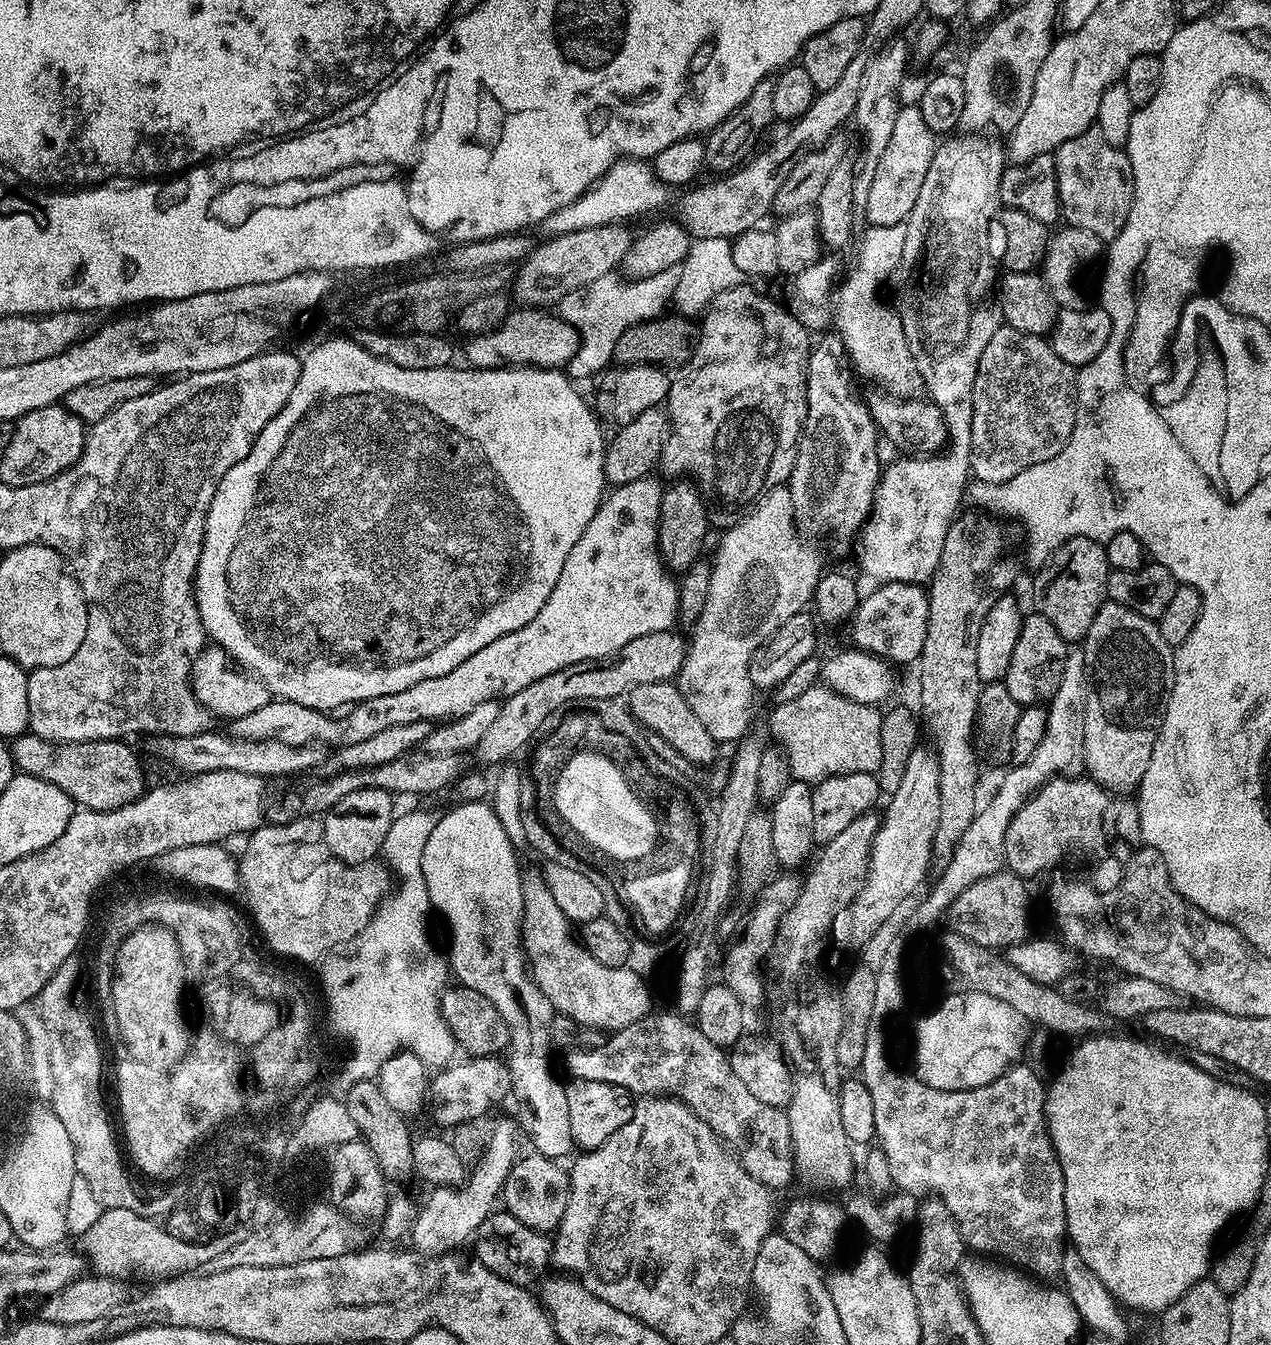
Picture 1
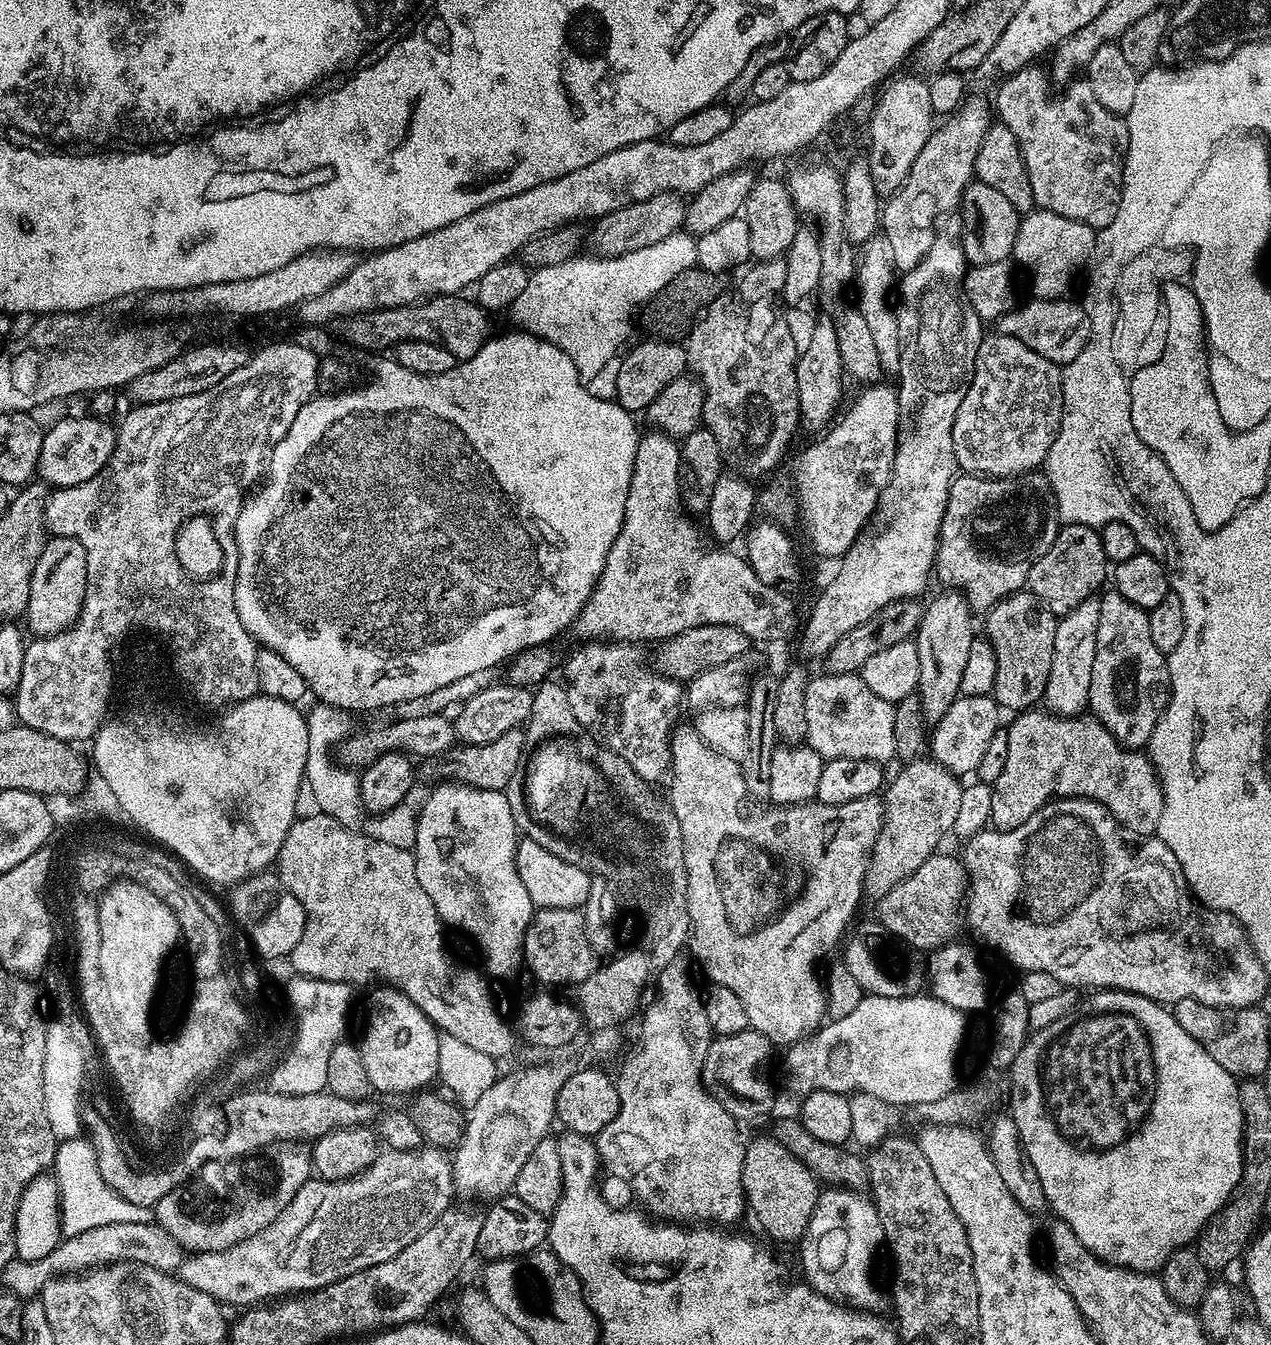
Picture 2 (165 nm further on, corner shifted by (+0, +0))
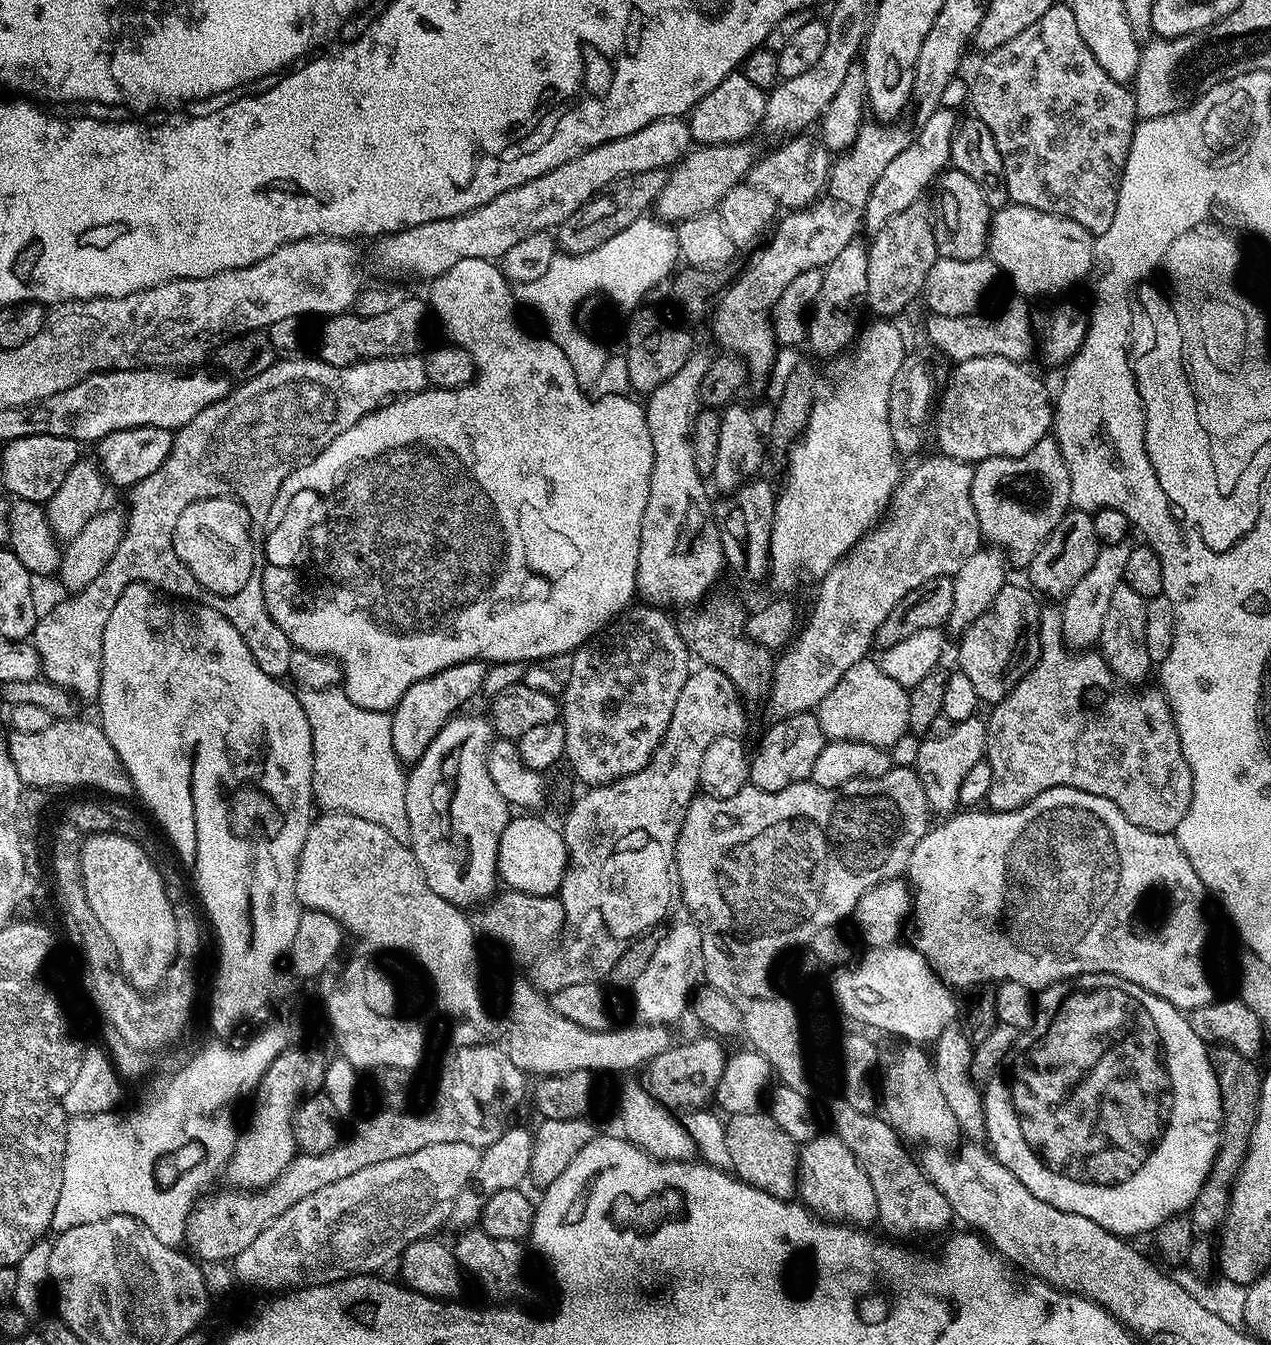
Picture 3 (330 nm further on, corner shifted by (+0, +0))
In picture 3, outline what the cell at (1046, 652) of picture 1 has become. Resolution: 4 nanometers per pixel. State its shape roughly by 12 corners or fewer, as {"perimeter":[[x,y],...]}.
{"perimeter":[[1005,583],[959,637],[959,671],[985,705],[1040,658],[1042,604]]}

